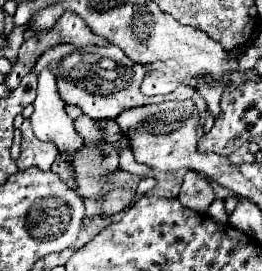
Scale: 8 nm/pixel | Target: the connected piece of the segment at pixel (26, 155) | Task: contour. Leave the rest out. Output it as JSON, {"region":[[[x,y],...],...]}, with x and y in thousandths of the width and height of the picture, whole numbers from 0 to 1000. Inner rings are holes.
{"region":[[[95,443],[80,458],[80,494],[88,494],[88,524],[80,524],[80,576],[65,590],[73,627],[103,627],[118,613],[141,613],[156,627],[187,627],[210,576],[225,568],[210,554],[210,531],[195,524],[156,524],[134,509],[126,480],[118,480],[118,450]]]}

